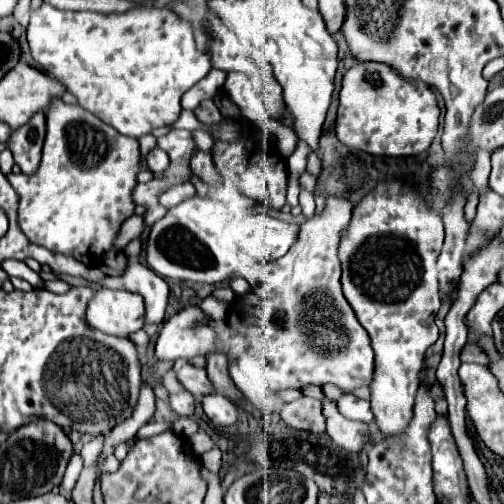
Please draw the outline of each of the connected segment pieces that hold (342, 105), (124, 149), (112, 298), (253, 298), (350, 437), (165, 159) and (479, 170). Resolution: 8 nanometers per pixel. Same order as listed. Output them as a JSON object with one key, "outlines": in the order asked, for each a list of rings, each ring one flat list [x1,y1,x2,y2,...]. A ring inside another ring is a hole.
{"outlines":[[[359,61,343,75,335,135,351,151,379,157,419,155,429,149,437,127,439,105,427,85,405,81,393,67,375,61]],[[53,101,53,105,49,107,49,113,47,113,47,137,45,137,45,145,43,145,43,159,41,159,41,165,37,169,35,175,26,176,23,173,15,174,11,172,7,179,11,183,12,187,19,193,19,225,21,225,21,231,29,237,29,241,41,245,41,247,47,247,49,251,57,251,57,253,63,253,63,255,73,255,85,263,91,263,95,265,103,253,107,253,113,245,113,239,121,227,121,223,133,215,133,199,131,199,131,191,133,191,133,185,137,183,135,177,139,173,139,143,137,139,133,137,125,137,121,133,117,133,111,125,103,123,99,117,95,117,93,113,89,113,87,109,79,107,79,105,67,105,63,101]],[[99,289,87,303,87,323,107,335,127,337,143,327,145,307,141,295,129,291]],[[327,197,327,207,323,215,311,217,307,223,299,227,297,239,291,245,289,253,273,263,259,265,251,275,249,283,253,293,243,297,235,297,229,305,229,325,245,335,247,343,247,363,253,363,253,374,261,377,261,385,269,387,271,391,285,389,285,387,301,387,307,383,325,385,333,383,341,389,355,389,363,385,371,385,373,381,373,367,375,367,375,353,371,347,371,339,367,331,357,321,351,305,345,301,341,293,341,263,337,257,341,233,347,229,351,221,353,205,345,199],[321,341,347,341,337,353,321,353]],[[323,399,321,405,323,405,323,415,327,419,327,435,337,445,341,445,343,449,361,451,363,449,363,443,369,439,367,425,361,423,361,421,345,419,337,411,337,405,333,401,329,401,329,399]],[[155,147,155,149,147,155,147,163,149,163,151,171,165,171,165,169,169,167,169,155,167,155,163,149]],[[481,151,479,153,479,159,477,159,477,165,471,173,471,181,477,189,489,189,489,171,491,171,491,155,487,151]]]}

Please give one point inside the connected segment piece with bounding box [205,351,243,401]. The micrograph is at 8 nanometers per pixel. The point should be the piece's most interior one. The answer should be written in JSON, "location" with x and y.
{"location":[216,366]}

